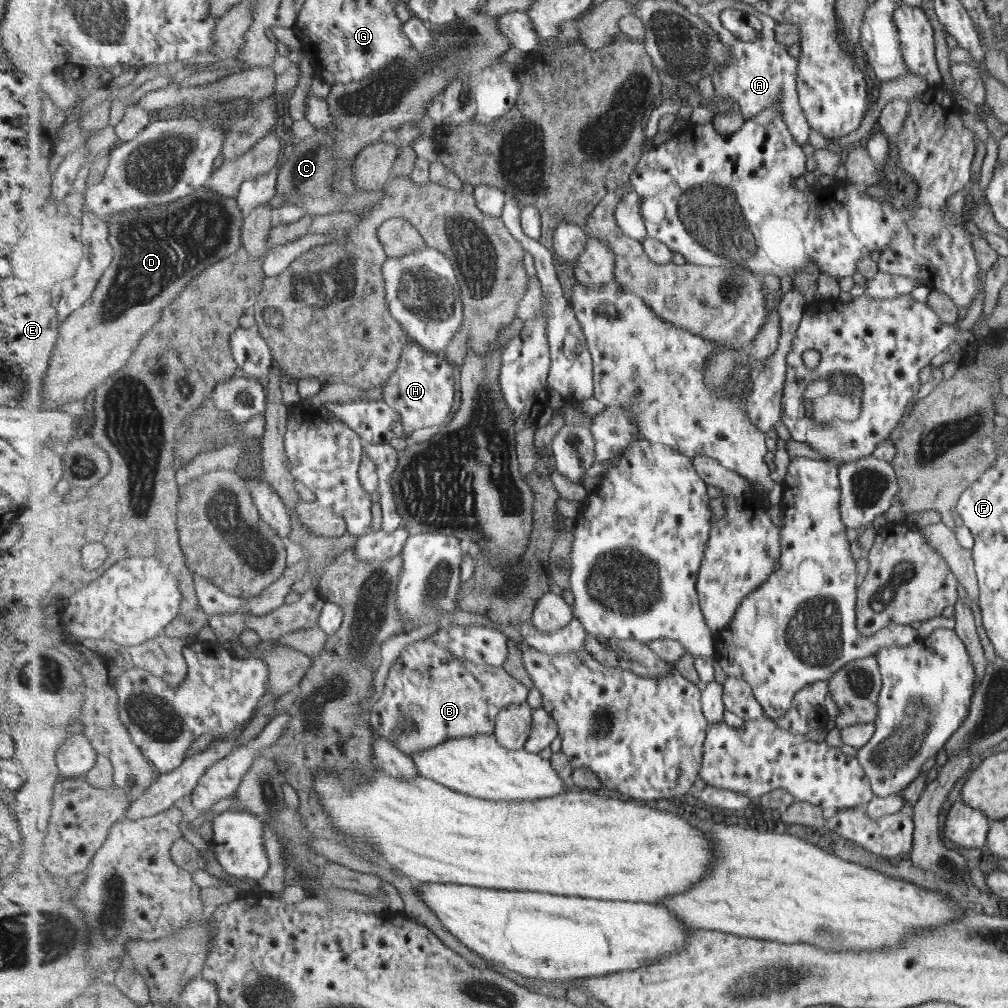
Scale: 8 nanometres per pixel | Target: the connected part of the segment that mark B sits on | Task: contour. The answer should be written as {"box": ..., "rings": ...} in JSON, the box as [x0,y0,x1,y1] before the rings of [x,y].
{"box":[370,639,527,757],"rings":[[[419,639],[408,646],[397,658],[395,664],[390,668],[388,675],[385,680],[385,687],[382,692],[382,697],[374,704],[370,711],[370,723],[372,729],[377,732],[383,738],[389,738],[393,740],[397,746],[403,750],[407,755],[411,757],[411,754],[415,752],[423,752],[423,750],[431,750],[435,746],[439,746],[441,742],[447,742],[447,740],[453,740],[453,738],[467,738],[477,737],[478,735],[493,735],[496,730],[496,719],[498,714],[507,706],[512,704],[523,703],[527,700],[527,688],[505,672],[505,670],[499,666],[488,666],[487,664],[477,665],[469,660],[462,660],[457,656],[454,656],[448,648],[438,644],[435,639]]]}

